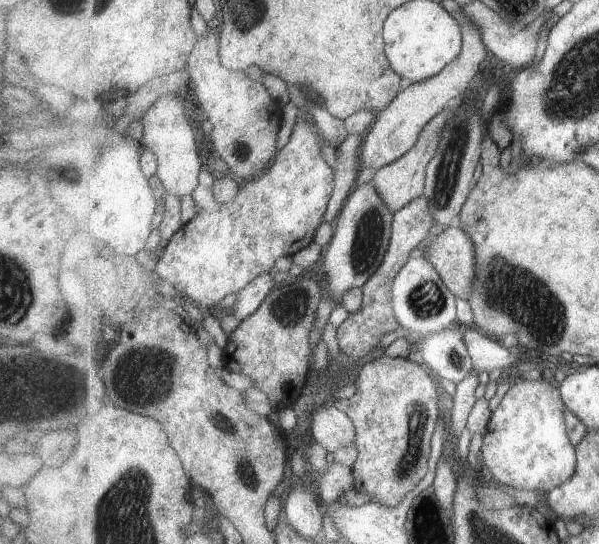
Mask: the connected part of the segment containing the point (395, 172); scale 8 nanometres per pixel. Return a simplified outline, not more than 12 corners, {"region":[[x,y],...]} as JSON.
{"region":[[443,110],[417,144],[373,175],[393,212],[425,194],[429,163],[453,118]]}

